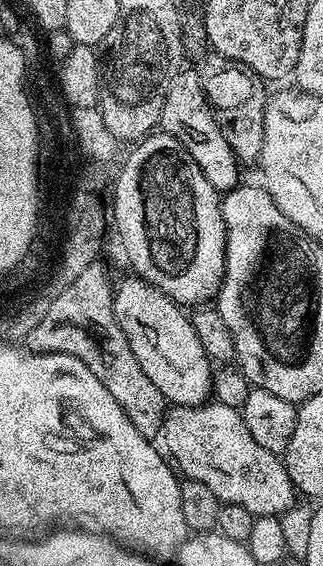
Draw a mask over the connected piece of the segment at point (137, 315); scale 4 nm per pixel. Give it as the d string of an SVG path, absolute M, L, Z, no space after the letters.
M127 273L120 283L118 280L114 284L113 309L117 325L125 341L129 341L129 349L133 349L133 357L137 357L145 377L161 389L168 404L200 407L212 398L212 359L206 355L197 337L190 314L180 304L138 275Z

